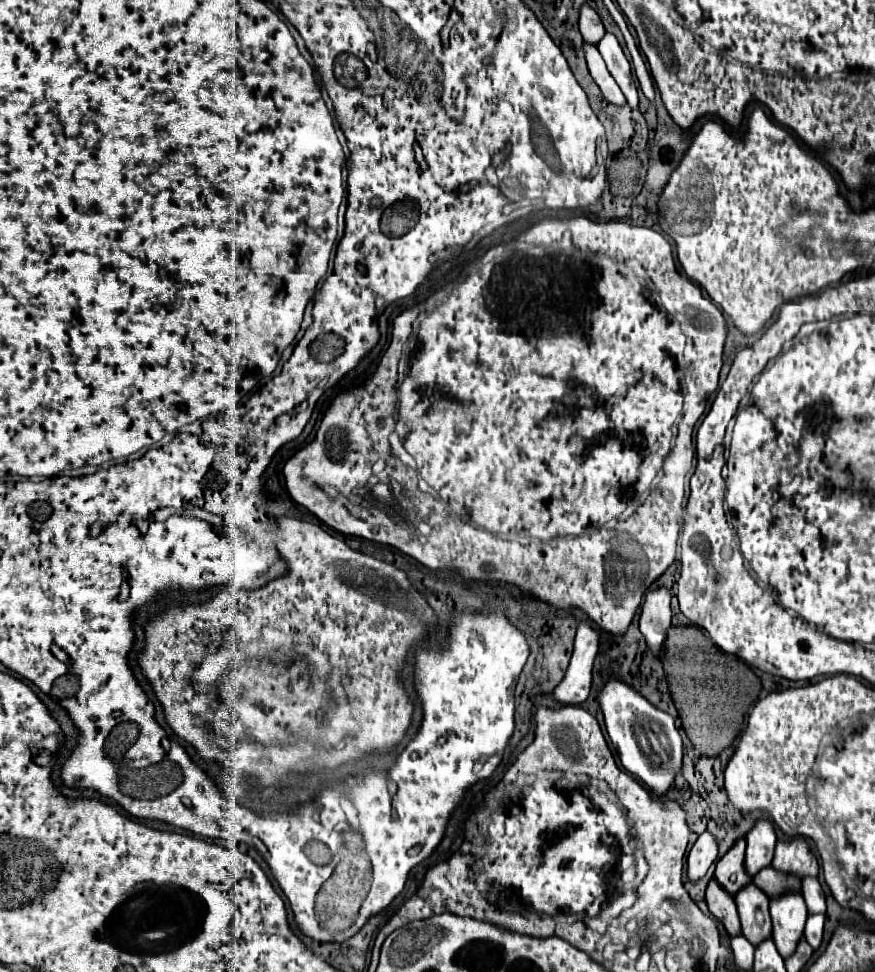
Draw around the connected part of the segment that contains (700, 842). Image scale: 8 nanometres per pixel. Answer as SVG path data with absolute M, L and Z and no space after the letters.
M705 831L699 835L699 839L695 841L695 845L691 847L689 851L689 857L687 857L687 877L691 883L699 881L705 877L707 869L715 863L717 859L717 843L715 843L715 837Z

